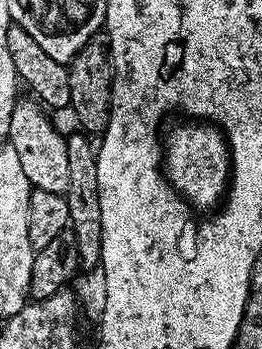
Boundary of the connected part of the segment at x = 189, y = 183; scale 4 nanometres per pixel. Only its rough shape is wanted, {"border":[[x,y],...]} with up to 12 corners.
{"border":[[218,125],[166,131],[162,169],[196,211],[224,201],[231,152]]}

